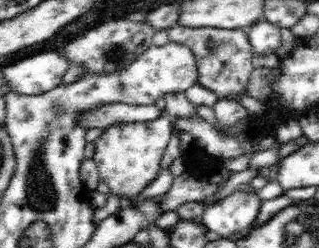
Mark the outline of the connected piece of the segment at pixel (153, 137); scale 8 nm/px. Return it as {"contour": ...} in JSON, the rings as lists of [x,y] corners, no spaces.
{"contour":[[[166,109],[160,110],[160,113],[151,120],[131,122],[116,122],[105,127],[100,136],[93,141],[94,151],[93,159],[99,179],[110,187],[110,193],[122,197],[122,200],[128,198],[138,198],[138,192],[141,192],[149,183],[152,183],[160,172],[160,159],[164,155],[164,150],[168,147],[170,134],[173,132],[173,118]]]}

